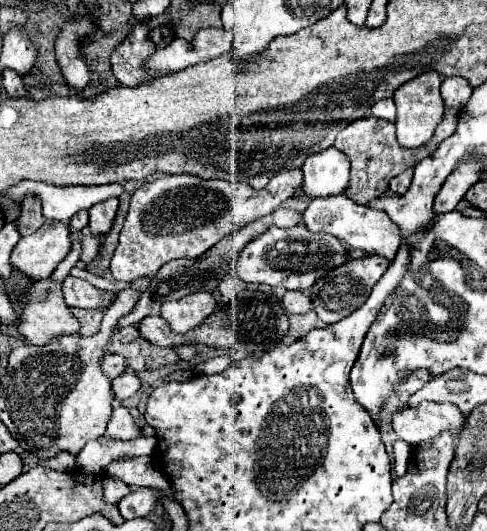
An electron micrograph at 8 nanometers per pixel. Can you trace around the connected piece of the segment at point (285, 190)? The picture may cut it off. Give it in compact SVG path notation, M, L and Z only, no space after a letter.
M301 169L277 173L261 191L245 183L205 181L195 175L161 175L133 193L129 215L111 259L111 273L117 281L135 281L139 277L155 277L167 261L201 257L223 237L273 213L295 195L301 181Z

